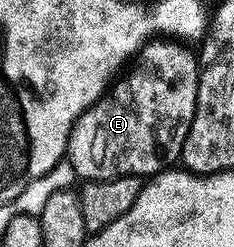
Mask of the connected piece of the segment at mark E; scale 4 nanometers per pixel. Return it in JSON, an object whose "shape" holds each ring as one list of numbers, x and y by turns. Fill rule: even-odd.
{"shape":[[174,39,148,41,135,54,130,68,76,119,65,154,76,178,83,181,114,177,147,179,182,158,199,86,199,62,196,54,187,49,190,48,186,44]]}

